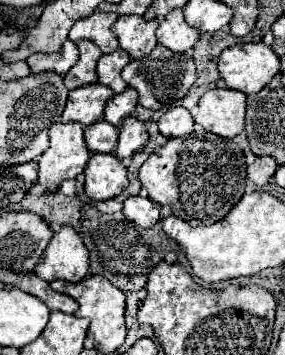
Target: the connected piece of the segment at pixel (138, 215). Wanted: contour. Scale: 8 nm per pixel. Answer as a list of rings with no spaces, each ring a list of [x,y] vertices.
[[[134,195],[124,201],[124,215],[138,227],[148,229],[160,219],[160,205],[148,197]]]

